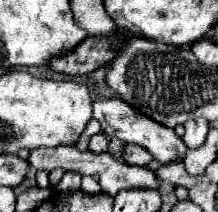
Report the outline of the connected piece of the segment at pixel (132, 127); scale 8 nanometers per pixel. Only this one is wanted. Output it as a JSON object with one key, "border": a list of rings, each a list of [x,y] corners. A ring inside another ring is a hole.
{"border":[[[111,98],[111,100],[99,100],[93,104],[93,118],[99,120],[101,128],[105,134],[109,136],[115,136],[123,142],[129,142],[129,144],[137,144],[137,146],[143,146],[157,162],[161,164],[171,164],[175,160],[181,160],[187,152],[187,146],[183,144],[183,140],[175,134],[173,128],[167,128],[163,124],[157,124],[155,120],[143,116],[141,112],[137,112],[133,106],[129,106],[127,102],[119,100],[119,98]]]}

